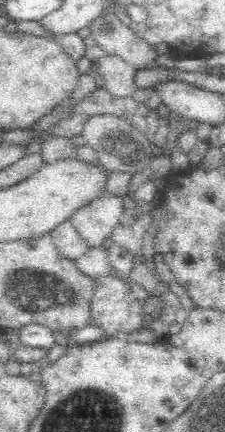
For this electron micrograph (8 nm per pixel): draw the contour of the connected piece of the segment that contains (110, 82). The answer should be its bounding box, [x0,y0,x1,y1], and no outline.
[98,55,137,98]

